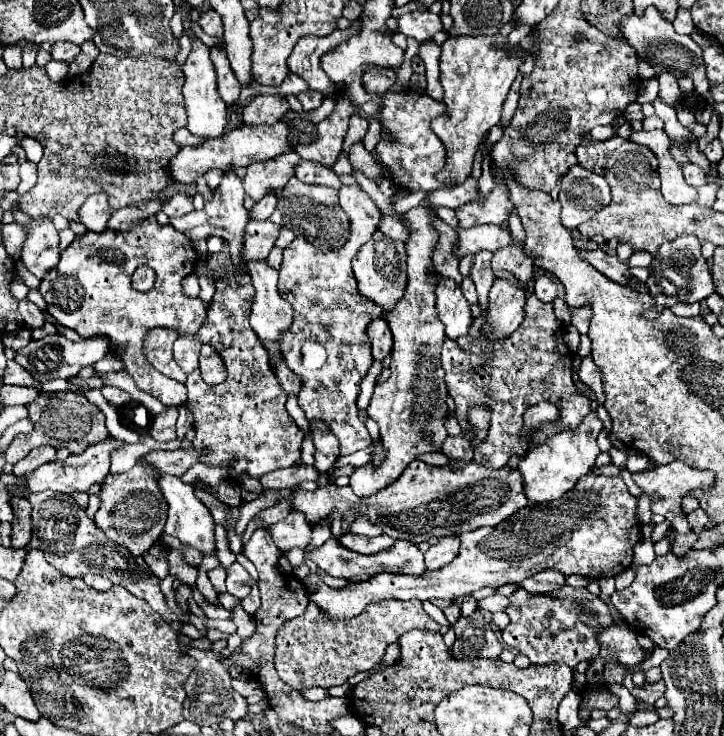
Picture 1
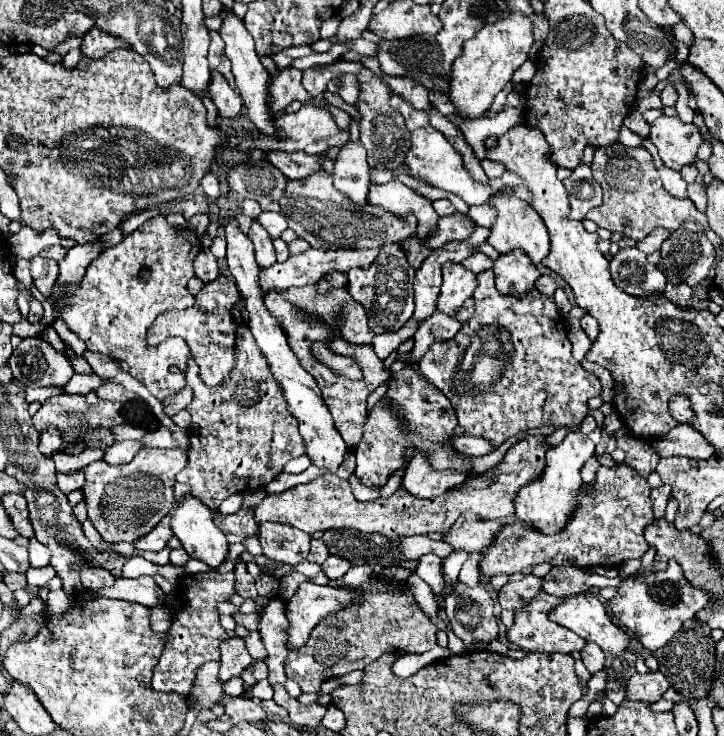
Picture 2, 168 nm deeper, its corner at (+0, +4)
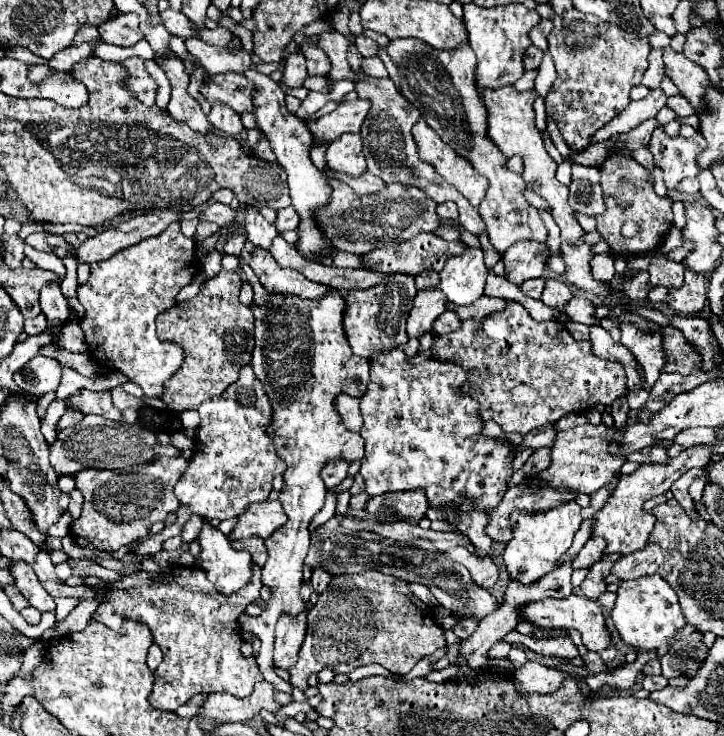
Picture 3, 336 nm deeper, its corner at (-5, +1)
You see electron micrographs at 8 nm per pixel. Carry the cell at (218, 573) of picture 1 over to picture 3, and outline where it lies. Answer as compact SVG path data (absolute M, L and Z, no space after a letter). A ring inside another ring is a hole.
M253 564L251 580L229 596L217 592L201 568L177 568L169 572L165 584L111 590L107 602L95 610L93 618L111 630L121 630L123 618L143 622L151 628L153 640L159 642L165 656L155 672L155 686L149 702L159 710L173 712L199 692L227 692L235 698L245 698L251 694L253 684L263 680L257 660L253 656L245 658L239 652L243 638L237 622L245 606L259 598L261 586L261 566L257 564Z

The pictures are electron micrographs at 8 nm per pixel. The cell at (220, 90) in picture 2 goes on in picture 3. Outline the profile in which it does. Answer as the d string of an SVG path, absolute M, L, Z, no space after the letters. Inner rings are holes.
M221 102L213 104L209 112L209 122L227 136L237 136L243 130L241 116L231 106L223 106Z

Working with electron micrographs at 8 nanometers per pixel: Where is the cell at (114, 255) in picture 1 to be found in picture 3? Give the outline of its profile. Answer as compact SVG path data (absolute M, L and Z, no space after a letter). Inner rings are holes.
M179 222L169 224L159 236L147 238L137 246L129 246L129 250L121 250L107 258L105 262L91 264L89 280L77 288L77 298L85 308L85 318L79 322L85 334L85 342L89 346L91 358L109 370L119 370L129 380L139 384L145 396L161 398L165 392L165 382L171 380L181 364L185 362L185 350L175 342L163 342L155 334L155 318L157 314L169 310L177 304L177 294L185 284L191 284L197 276L197 246L195 238L187 238L179 230Z

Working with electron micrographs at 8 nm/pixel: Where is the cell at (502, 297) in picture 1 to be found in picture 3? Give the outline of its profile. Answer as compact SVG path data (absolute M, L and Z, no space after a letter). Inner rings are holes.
M517 242L513 244L505 254L503 254L503 264L505 264L505 278L521 286L529 278L543 276L545 272L545 246L539 242Z

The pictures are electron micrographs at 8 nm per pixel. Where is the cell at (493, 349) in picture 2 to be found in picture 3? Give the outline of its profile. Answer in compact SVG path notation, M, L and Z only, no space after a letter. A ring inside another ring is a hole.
M507 300L505 310L501 312L493 312L483 320L469 318L463 322L461 330L439 336L433 344L431 360L451 362L465 370L467 380L459 386L459 392L475 398L479 402L479 416L483 420L495 420L505 434L527 434L533 428L555 424L571 412L587 412L597 404L609 406L627 392L625 370L621 364L597 360L597 356L591 354L589 342L575 342L569 330L557 320L535 322L515 300Z

